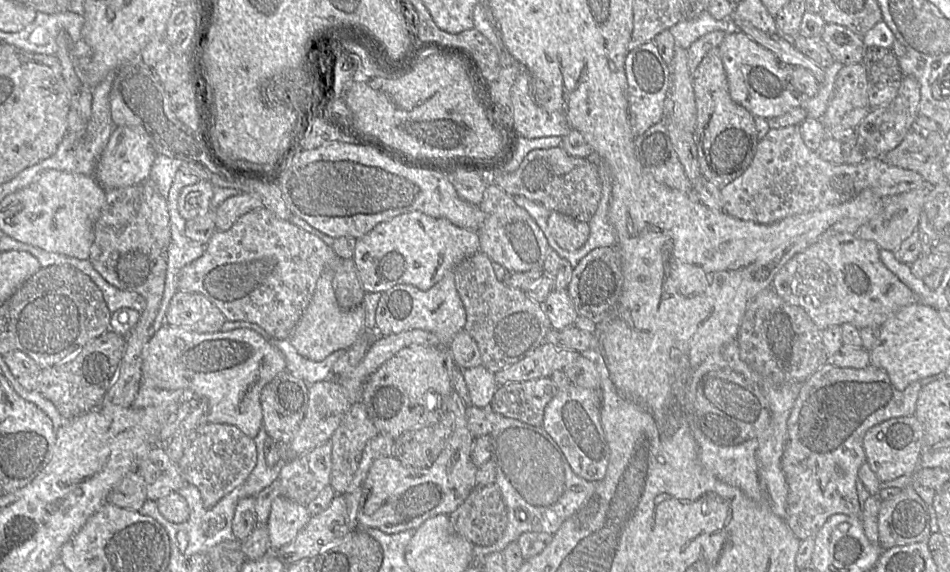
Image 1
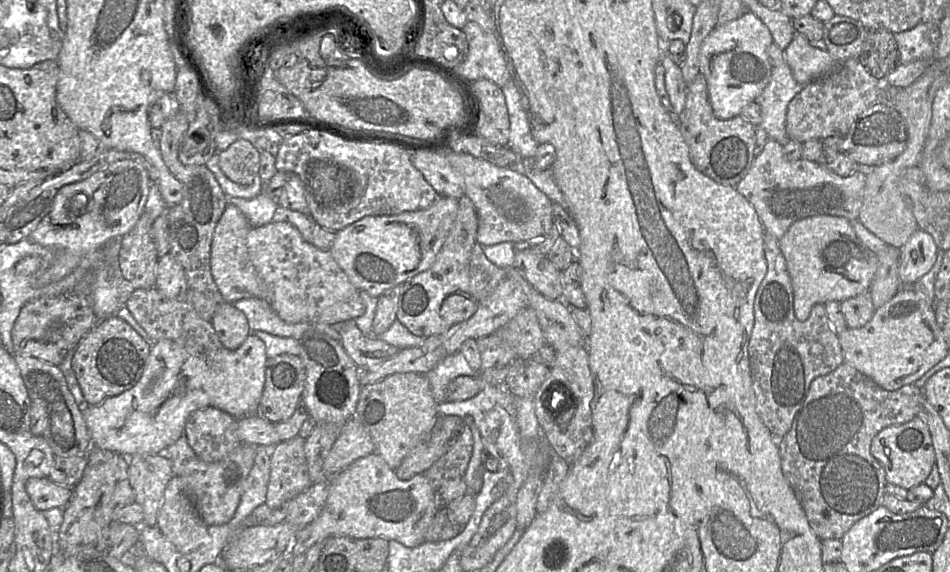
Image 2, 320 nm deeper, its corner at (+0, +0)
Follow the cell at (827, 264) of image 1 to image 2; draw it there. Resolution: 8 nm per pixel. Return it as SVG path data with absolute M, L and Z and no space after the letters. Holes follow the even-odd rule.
M818 215L794 222L779 239L791 279L795 317L807 320L815 304L842 302L869 290L878 268L877 255L856 236L844 217Z

